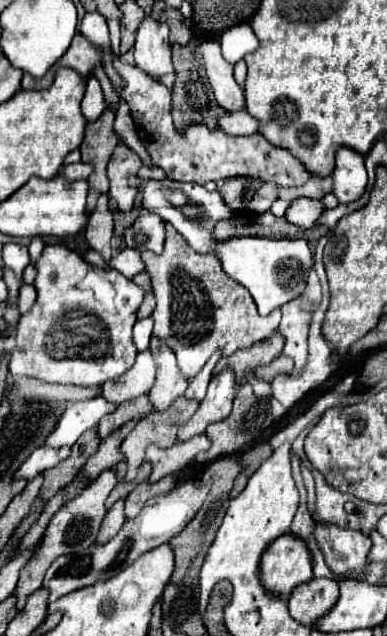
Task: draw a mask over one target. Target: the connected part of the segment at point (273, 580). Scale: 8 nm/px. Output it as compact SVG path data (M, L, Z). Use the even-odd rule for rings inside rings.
M291 532L279 536L261 558L261 580L273 594L289 596L297 584L313 578L313 560L307 546Z

